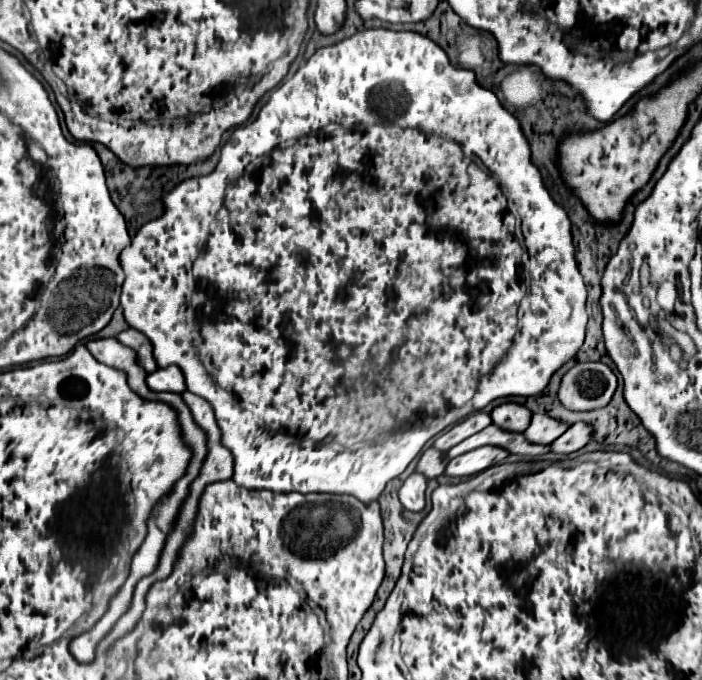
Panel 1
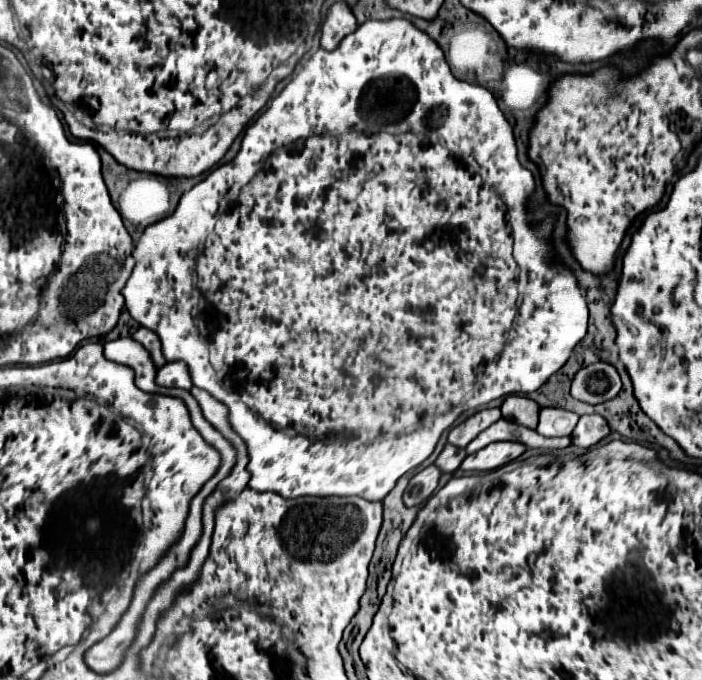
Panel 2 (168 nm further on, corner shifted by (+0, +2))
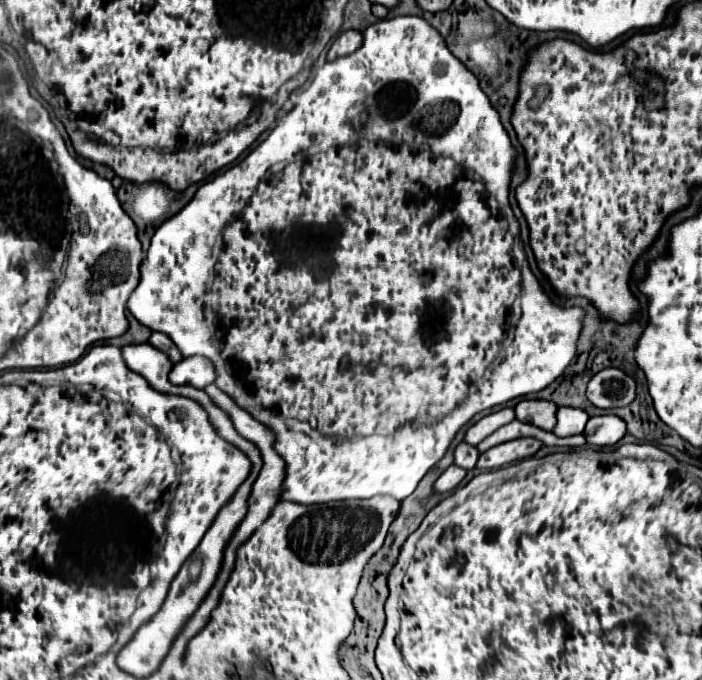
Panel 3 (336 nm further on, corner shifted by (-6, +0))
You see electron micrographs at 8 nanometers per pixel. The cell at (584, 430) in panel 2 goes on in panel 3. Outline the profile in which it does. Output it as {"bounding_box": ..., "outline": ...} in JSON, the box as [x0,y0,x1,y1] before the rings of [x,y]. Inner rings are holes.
{"bounding_box":[584,416,626,446],"outline":[[[594,416],[588,420],[584,436],[594,446],[614,446],[626,434],[626,422],[618,416]]]}

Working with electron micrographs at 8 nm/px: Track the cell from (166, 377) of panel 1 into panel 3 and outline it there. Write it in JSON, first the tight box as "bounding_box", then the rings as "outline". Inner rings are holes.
{"bounding_box":[170,356,216,388],"outline":[[[190,356],[182,362],[174,364],[170,372],[170,382],[174,384],[190,384],[196,388],[206,388],[216,380],[214,364],[204,356]]]}

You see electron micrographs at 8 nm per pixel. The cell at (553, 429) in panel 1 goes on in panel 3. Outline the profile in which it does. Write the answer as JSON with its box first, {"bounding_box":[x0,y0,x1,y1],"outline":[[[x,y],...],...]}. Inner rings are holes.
{"bounding_box":[552,408,588,436],"outline":[[[558,408],[558,424],[552,430],[556,436],[582,434],[588,422],[588,414],[580,408]]]}

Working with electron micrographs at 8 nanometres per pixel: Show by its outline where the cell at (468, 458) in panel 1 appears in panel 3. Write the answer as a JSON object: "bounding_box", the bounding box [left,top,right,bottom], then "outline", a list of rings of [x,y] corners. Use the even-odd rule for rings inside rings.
{"bounding_box":[478,438,542,470],"outline":[[[516,438],[504,444],[498,444],[494,448],[490,448],[488,452],[480,454],[478,458],[478,468],[480,470],[494,470],[494,468],[502,468],[506,464],[524,460],[534,456],[540,450],[542,442],[536,438]]]}

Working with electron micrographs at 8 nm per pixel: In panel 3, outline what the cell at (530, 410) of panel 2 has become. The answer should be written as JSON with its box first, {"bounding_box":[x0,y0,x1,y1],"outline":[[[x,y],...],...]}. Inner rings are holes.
{"bounding_box":[516,400,558,430],"outline":[[[522,400],[516,404],[516,418],[520,422],[534,424],[542,430],[552,430],[556,426],[558,406],[548,400]]]}

